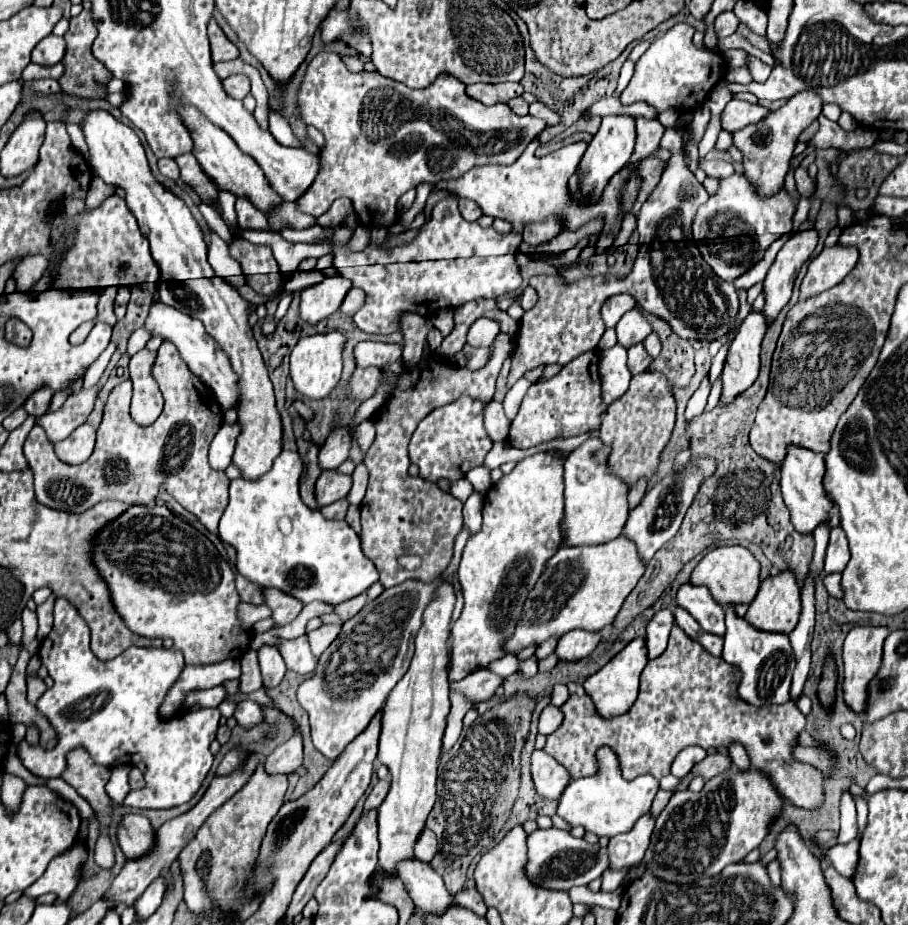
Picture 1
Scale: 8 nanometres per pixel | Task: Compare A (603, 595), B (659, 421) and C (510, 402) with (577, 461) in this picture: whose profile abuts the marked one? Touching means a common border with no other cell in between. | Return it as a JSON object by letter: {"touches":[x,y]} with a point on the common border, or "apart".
{"A":{"touches":[592,545]},"B":{"touches":[606,463]},"C":"apart"}

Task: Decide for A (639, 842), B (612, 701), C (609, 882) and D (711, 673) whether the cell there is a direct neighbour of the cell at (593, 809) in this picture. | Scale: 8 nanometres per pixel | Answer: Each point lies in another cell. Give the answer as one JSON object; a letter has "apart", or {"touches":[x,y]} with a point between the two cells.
{"A":{"touches":[630,828]},"B":"apart","C":"apart","D":{"touches":[619,763]}}

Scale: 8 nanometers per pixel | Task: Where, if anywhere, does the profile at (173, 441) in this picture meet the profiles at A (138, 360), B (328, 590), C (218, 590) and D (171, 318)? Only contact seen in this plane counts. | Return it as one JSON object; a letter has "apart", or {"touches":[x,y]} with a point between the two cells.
{"A":{"touches":[132,396]},"B":{"touches":[225,508]},"C":{"touches":[143,504]},"D":{"touches":[193,373]}}

